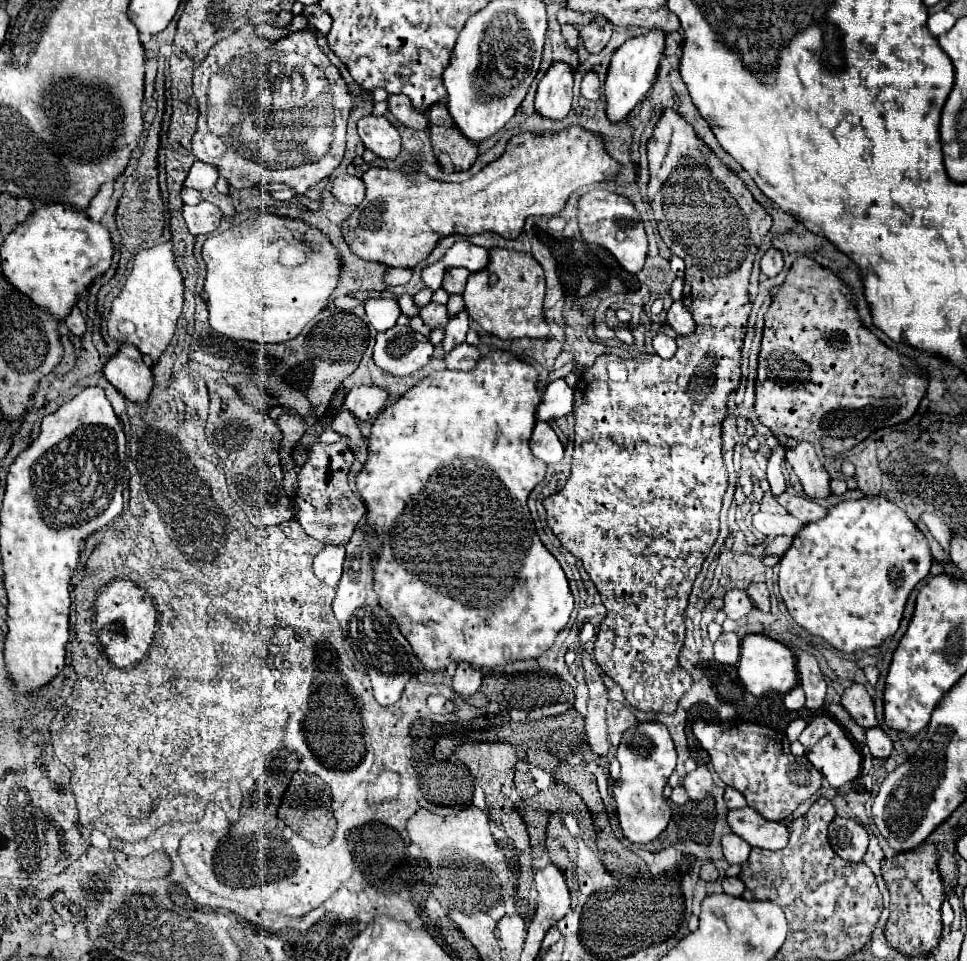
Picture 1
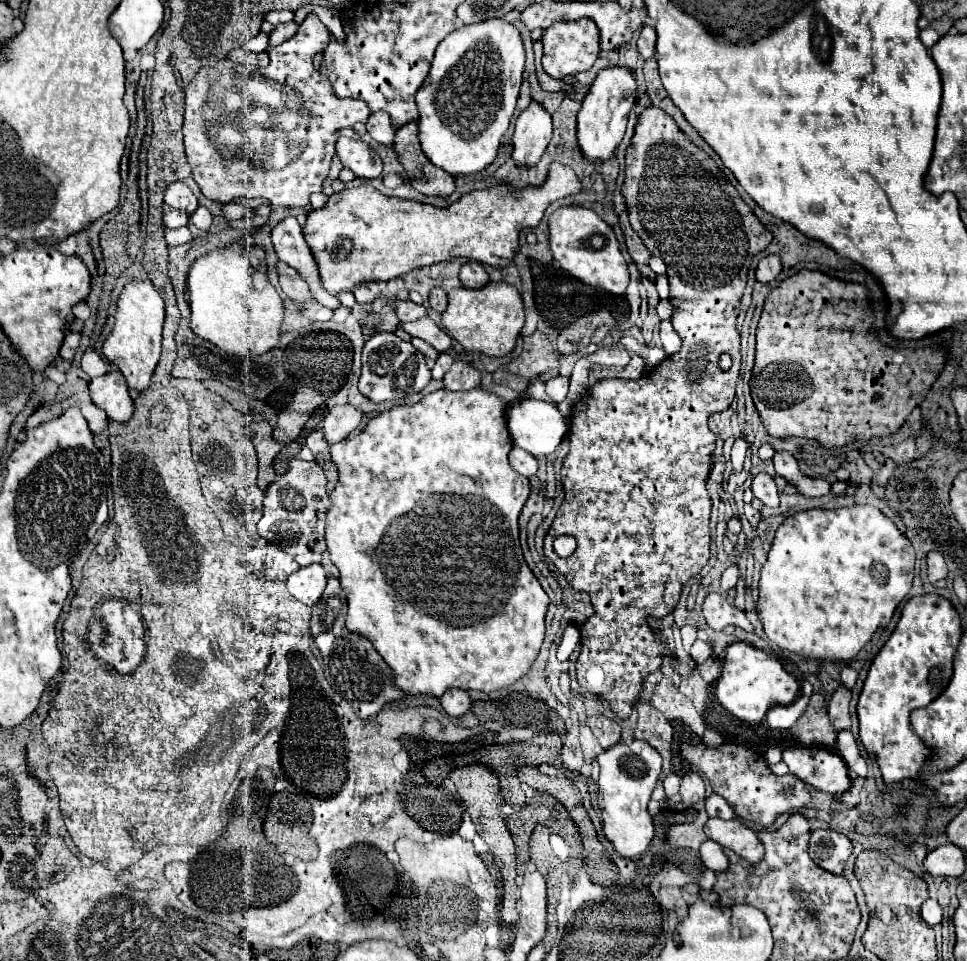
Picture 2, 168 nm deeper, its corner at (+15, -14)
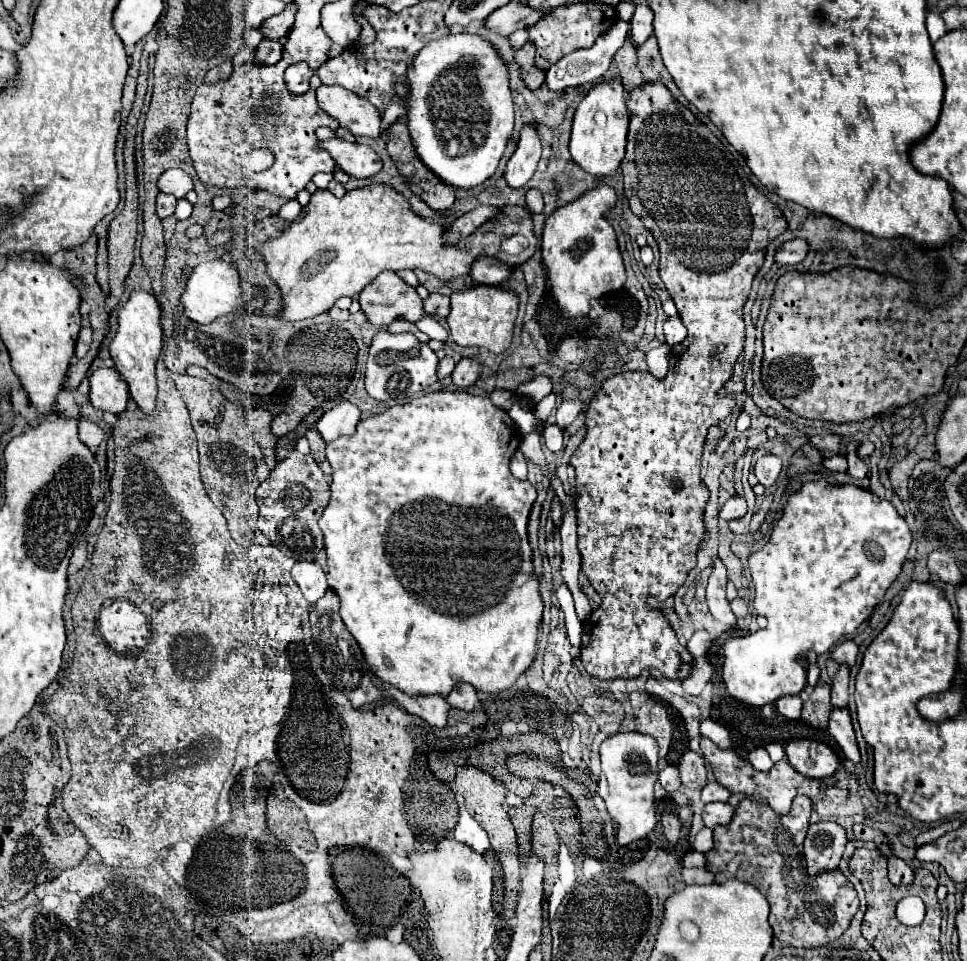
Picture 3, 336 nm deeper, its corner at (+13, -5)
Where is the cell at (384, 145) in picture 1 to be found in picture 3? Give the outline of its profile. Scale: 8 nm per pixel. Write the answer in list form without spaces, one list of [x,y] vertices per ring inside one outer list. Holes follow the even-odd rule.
[[[332,138],[332,140],[322,142],[322,146],[332,154],[336,164],[350,176],[370,178],[382,170],[382,160],[366,144]]]

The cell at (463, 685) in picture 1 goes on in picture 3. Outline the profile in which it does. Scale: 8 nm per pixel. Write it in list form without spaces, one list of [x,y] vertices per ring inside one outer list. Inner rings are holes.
[[[462,682],[462,686],[454,686],[454,690],[446,696],[446,702],[452,706],[452,708],[460,708],[460,710],[474,710],[476,704],[478,704],[478,694],[474,690],[474,686]]]

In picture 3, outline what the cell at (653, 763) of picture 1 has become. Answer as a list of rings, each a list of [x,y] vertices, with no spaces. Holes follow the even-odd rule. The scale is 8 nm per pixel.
[[[618,732],[608,736],[600,746],[602,774],[598,782],[598,794],[604,798],[608,814],[618,822],[616,840],[620,846],[628,846],[640,838],[646,838],[656,826],[654,794],[636,794],[636,782],[656,782],[658,778],[658,744],[648,734]]]

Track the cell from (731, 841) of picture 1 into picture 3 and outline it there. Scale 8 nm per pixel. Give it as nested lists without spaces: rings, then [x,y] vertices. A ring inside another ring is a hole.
[[[702,828],[696,838],[694,838],[694,850],[698,852],[708,852],[714,848],[714,838],[712,838],[712,830],[710,828]]]

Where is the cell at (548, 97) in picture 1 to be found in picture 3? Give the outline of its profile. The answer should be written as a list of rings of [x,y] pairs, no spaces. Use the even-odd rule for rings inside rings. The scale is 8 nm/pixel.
[[[524,124],[520,130],[520,140],[518,140],[518,148],[512,154],[512,158],[508,160],[504,178],[508,180],[508,184],[512,188],[520,188],[524,186],[540,160],[542,154],[542,146],[540,146],[540,136],[536,130],[536,124]]]

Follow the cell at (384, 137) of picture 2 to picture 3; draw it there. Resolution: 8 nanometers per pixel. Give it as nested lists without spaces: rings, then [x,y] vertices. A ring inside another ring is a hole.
[[[320,86],[316,90],[320,108],[336,118],[340,126],[346,126],[354,136],[380,138],[380,118],[378,110],[364,98],[340,88],[340,86]]]

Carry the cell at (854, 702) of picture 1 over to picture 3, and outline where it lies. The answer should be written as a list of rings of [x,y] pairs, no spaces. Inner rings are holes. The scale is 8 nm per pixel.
[[[840,666],[838,674],[832,680],[832,706],[848,706],[848,680],[850,680],[850,670],[846,666]]]

